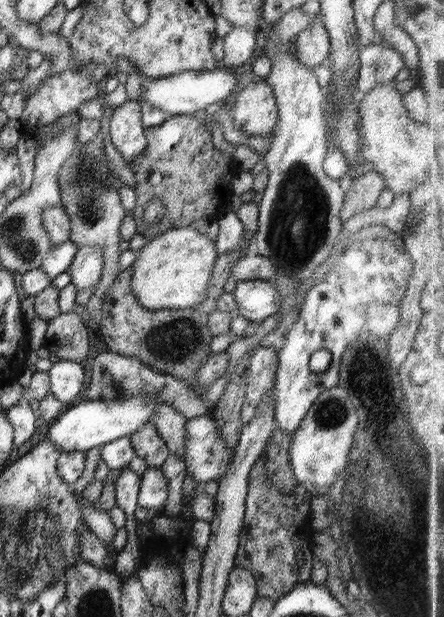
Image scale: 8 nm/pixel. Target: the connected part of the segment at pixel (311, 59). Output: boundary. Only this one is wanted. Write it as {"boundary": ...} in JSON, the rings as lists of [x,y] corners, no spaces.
{"boundary":[[[321,20],[296,35],[294,42],[296,58],[309,68],[321,65],[330,54],[330,37]]]}

